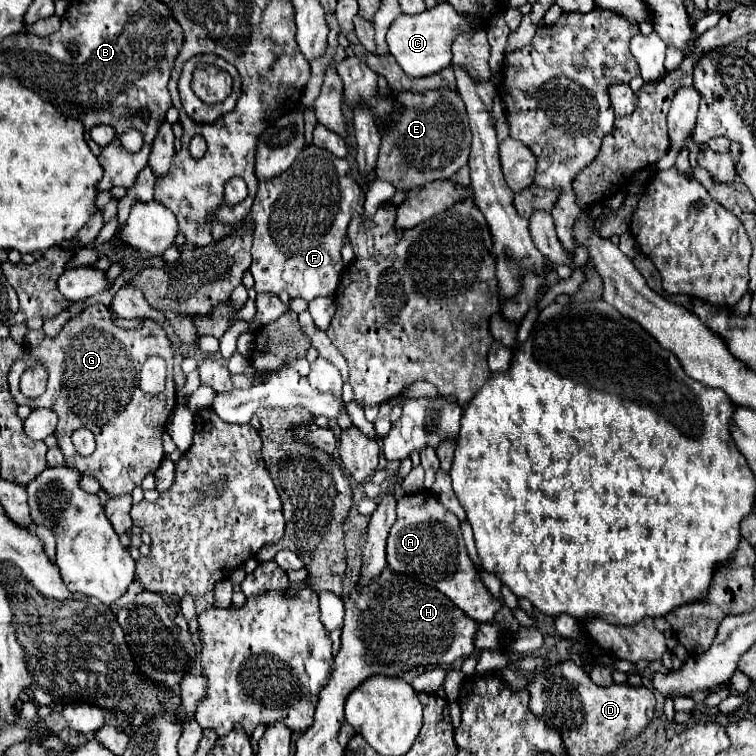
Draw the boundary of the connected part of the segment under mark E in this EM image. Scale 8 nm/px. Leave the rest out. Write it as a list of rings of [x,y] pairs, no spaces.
[[[439,88],[431,92],[401,92],[395,96],[405,108],[381,134],[381,152],[377,160],[377,178],[393,184],[397,192],[409,192],[421,184],[449,180],[459,168],[467,166],[471,148],[471,130],[465,104],[457,90]]]

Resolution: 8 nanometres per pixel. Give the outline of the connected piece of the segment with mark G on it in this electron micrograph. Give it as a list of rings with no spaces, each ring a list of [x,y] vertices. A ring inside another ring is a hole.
[[[91,304],[79,316],[67,320],[55,338],[45,336],[39,346],[27,348],[9,368],[7,382],[17,404],[57,412],[59,422],[55,438],[67,466],[73,466],[83,476],[95,478],[109,498],[131,494],[135,486],[141,486],[141,480],[147,474],[159,468],[161,458],[165,456],[161,436],[175,408],[175,384],[171,342],[155,320],[147,318],[141,330],[125,330],[109,320],[107,306]],[[137,338],[141,338],[141,342]],[[149,356],[161,356],[167,360],[167,384],[159,396],[149,396],[139,388],[139,372]],[[37,360],[47,364],[49,382],[39,398],[27,400],[19,390],[19,376]],[[81,426],[91,428],[97,440],[97,450],[87,458],[79,456],[71,444],[73,430]]]

